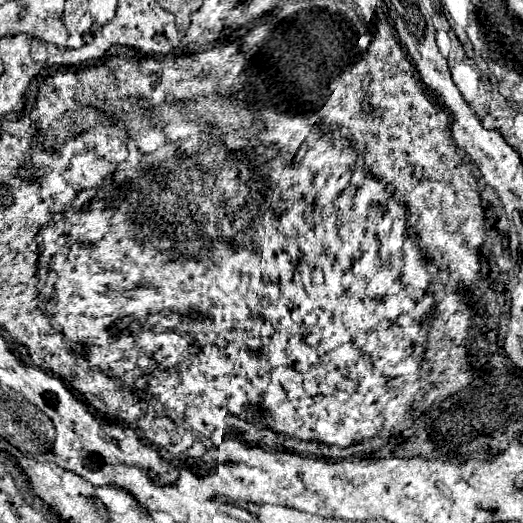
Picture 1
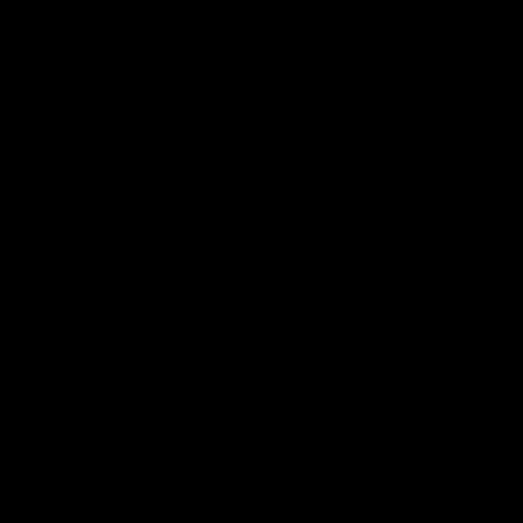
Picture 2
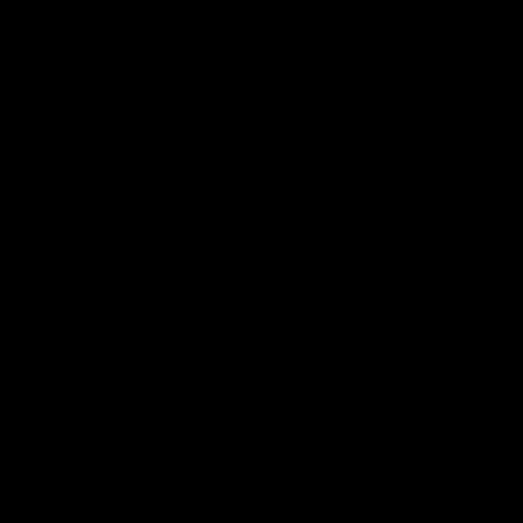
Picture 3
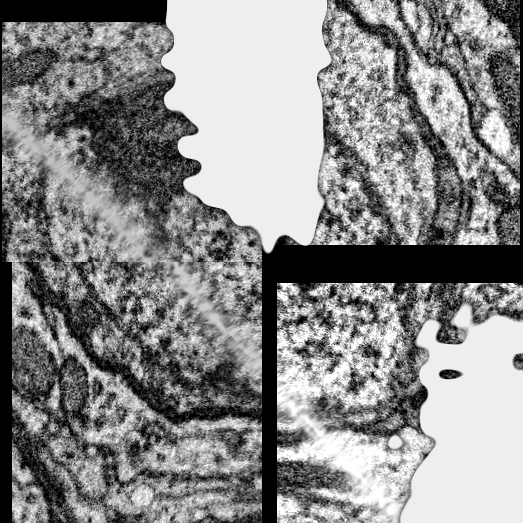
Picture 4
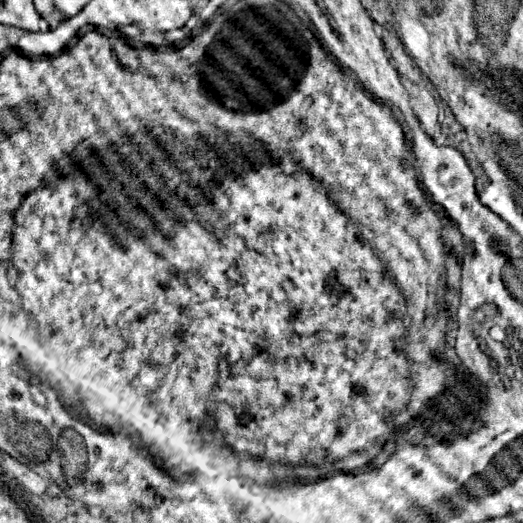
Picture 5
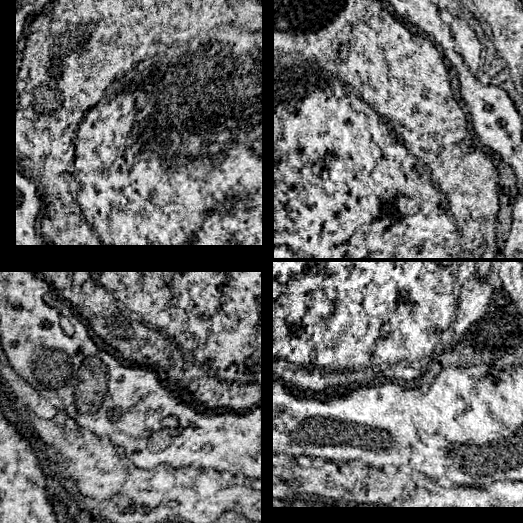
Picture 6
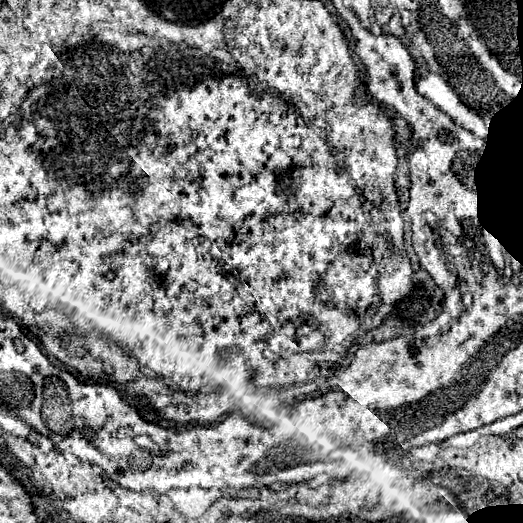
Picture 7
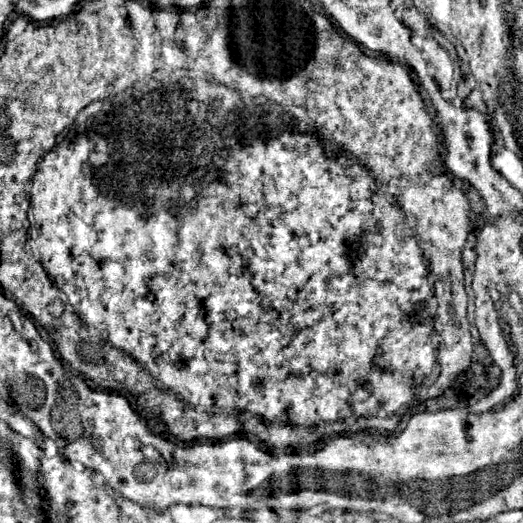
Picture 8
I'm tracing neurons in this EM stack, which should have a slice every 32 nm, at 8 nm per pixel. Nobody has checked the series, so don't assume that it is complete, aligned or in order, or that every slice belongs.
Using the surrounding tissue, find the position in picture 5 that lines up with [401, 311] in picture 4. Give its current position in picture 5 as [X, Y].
[393, 341]

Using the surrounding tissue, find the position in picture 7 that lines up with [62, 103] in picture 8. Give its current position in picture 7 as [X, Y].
[5, 90]

